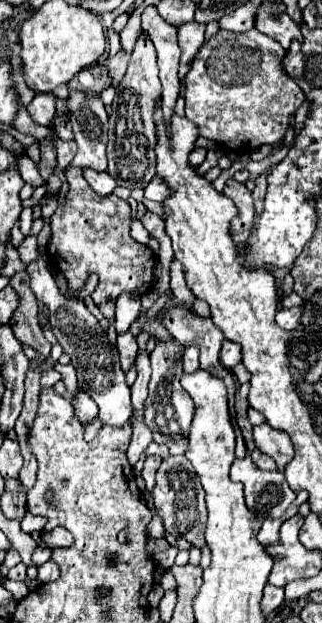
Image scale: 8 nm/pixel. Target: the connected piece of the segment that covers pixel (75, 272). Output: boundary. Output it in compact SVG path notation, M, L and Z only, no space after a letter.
M74 167L66 173L66 199L52 215L52 239L48 245L50 263L60 269L72 291L82 291L88 277L98 275L98 287L92 291L96 307L102 311L108 323L114 323L116 297L120 293L142 295L154 283L156 255L148 245L142 245L130 237L132 207L128 201L106 195L98 197L82 177L82 169Z

